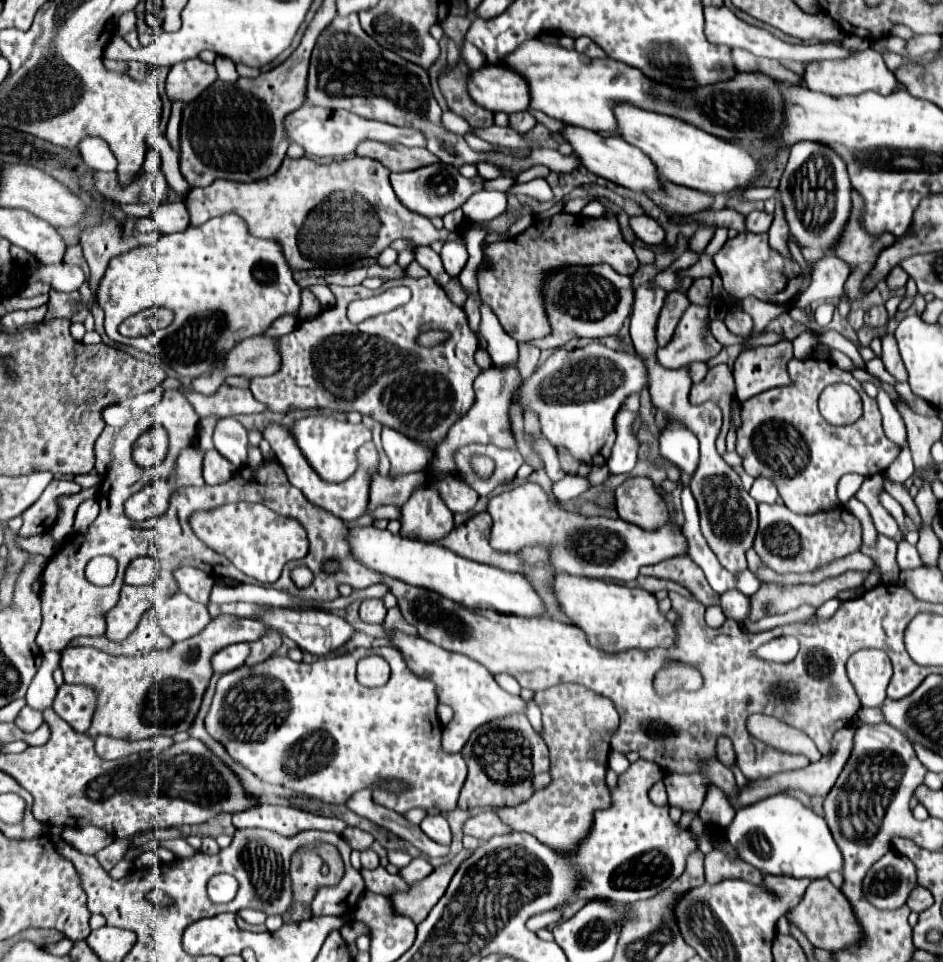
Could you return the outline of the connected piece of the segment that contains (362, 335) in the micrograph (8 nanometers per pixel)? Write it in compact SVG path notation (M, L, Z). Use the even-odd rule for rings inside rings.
M401 278L385 282L391 286L409 286L411 288L411 300L405 306L399 306L397 310L391 310L387 314L377 314L361 324L351 324L347 320L347 304L357 298L367 298L373 294L379 294L391 286L381 286L379 290L369 290L365 286L335 286L329 284L335 306L323 310L319 316L311 320L303 320L291 334L277 340L277 350L281 356L281 368L271 376L251 378L251 392L259 402L265 402L269 410L273 412L287 412L289 406L297 408L325 408L331 412L359 412L363 416L371 416L373 420L381 422L387 428L393 428L413 442L419 442L427 448L437 448L449 428L469 412L469 408L475 402L473 394L473 380L479 376L481 368L475 364L473 354L477 350L477 334L469 328L467 314L463 308L455 306L445 290L431 278ZM429 330L443 330L449 334L449 338L443 344L425 348L417 344L417 336L429 332Z

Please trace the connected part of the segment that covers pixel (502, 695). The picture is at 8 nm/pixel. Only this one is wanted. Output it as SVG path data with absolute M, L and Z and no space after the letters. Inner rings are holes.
M385 630L385 634L387 634L387 640L401 652L409 670L419 678L431 680L435 684L439 702L451 706L455 712L453 720L442 729L441 750L443 752L457 754L465 746L469 734L477 726L481 726L493 718L503 718L505 714L511 714L511 712L525 712L525 700L505 692L495 682L493 674L489 674L489 670L485 670L479 662L473 662L467 656L461 656L461 654L449 652L441 646L435 646L433 642L427 642L419 636L403 634L401 630Z

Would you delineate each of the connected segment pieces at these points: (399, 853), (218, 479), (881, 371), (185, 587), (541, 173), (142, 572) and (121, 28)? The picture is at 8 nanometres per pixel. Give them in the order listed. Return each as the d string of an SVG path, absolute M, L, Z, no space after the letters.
M393 850L393 852L389 852L389 862L393 866L397 866L397 868L403 868L403 866L407 866L411 862L411 856L407 852L403 852L403 850Z
M217 450L205 452L205 458L203 458L203 478L205 478L205 484L227 482L235 474L235 470L237 468L227 458L223 458Z
M875 358L875 360L867 362L867 372L869 372L869 374L873 374L873 376L877 376L879 380L883 380L883 382L891 384L891 386L895 386L895 384L897 384L897 380L895 380L887 370L885 370L885 366L883 366L883 362L881 362L879 358Z
M179 568L175 572L175 580L179 584L179 592L187 594L189 598L207 604L209 592L213 586L213 576L199 570L199 568Z
M536 165L531 167L530 169L522 172L517 180L516 183L525 183L537 177L544 177L546 178L550 174L550 170L543 166L543 165Z
M135 558L127 570L125 570L125 584L131 586L141 586L149 584L153 580L153 574L157 574L157 562L153 558Z
M125 12L123 16L119 16L119 22L117 22L119 36L125 36L133 28L135 28L135 12Z

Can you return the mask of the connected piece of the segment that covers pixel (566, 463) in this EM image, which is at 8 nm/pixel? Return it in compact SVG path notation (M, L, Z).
M559 448L559 450L557 450L557 458L559 458L559 462L561 462L561 468L563 468L567 474L589 476L589 472L591 472L591 466L589 466L589 464L583 464L583 462L571 458L571 454L569 454L565 448Z

